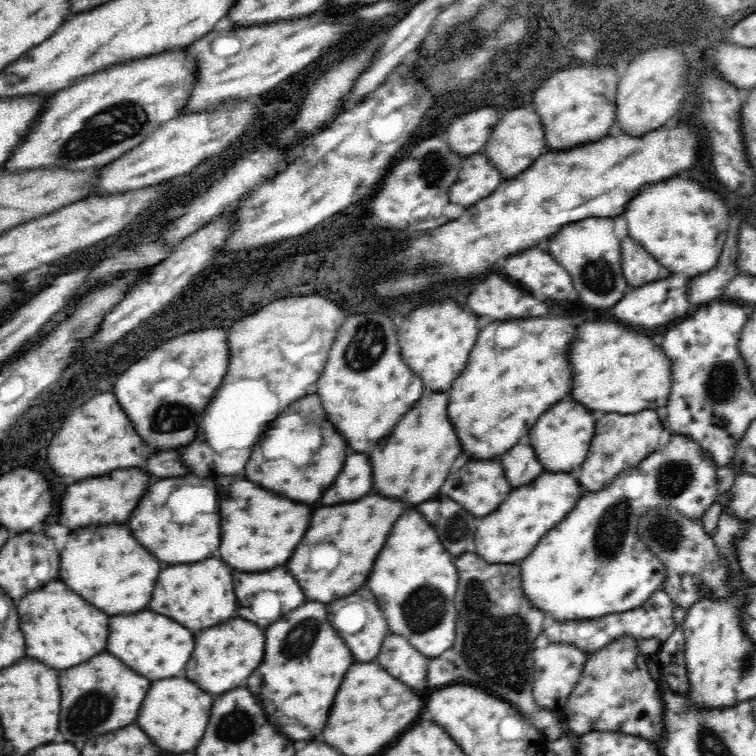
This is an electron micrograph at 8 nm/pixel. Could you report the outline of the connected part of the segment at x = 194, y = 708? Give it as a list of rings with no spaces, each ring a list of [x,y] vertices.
[[[178,678],[158,680],[158,682],[152,682],[150,692],[146,692],[146,700],[142,702],[136,724],[162,750],[174,752],[174,754],[190,752],[204,734],[204,728],[208,722],[208,712],[212,708],[210,704],[212,704],[212,696],[198,690],[188,680],[178,680]]]

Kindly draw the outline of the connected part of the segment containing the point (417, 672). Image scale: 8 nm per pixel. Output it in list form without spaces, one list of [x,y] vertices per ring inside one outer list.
[[[389,634],[383,641],[376,656],[376,662],[396,680],[412,690],[426,688],[428,658],[418,652],[404,636]]]

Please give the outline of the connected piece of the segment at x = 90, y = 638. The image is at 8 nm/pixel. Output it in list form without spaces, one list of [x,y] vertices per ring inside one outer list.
[[[48,582],[44,588],[30,592],[16,604],[16,610],[26,642],[26,656],[40,660],[48,668],[66,670],[78,666],[100,654],[106,646],[108,616],[86,604],[62,582]]]

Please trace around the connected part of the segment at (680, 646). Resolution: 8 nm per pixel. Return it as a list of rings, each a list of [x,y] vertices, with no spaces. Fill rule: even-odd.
[[[677,625],[672,636],[661,644],[655,657],[660,663],[661,678],[670,691],[688,692],[685,663],[685,634],[682,626]]]

